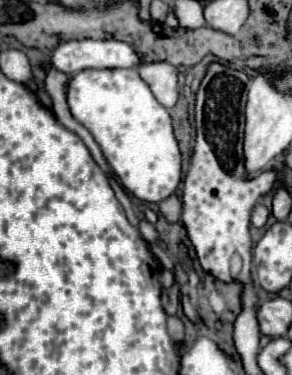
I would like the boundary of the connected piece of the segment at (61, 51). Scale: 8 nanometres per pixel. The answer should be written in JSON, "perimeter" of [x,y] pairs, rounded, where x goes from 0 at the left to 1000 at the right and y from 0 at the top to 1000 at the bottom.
{"perimeter":[[[219,109],[178,141],[178,179],[253,200],[281,184],[397,184],[397,179],[473,179],[486,163],[473,141],[425,109]]]}

